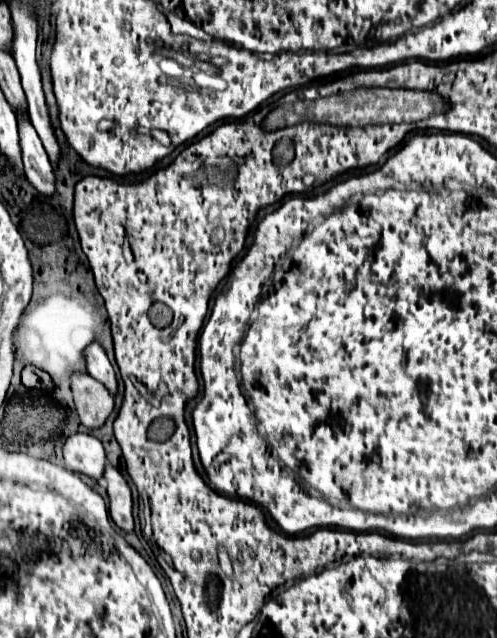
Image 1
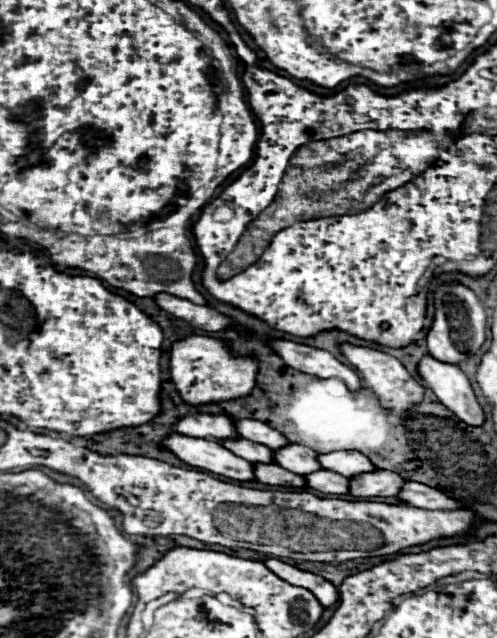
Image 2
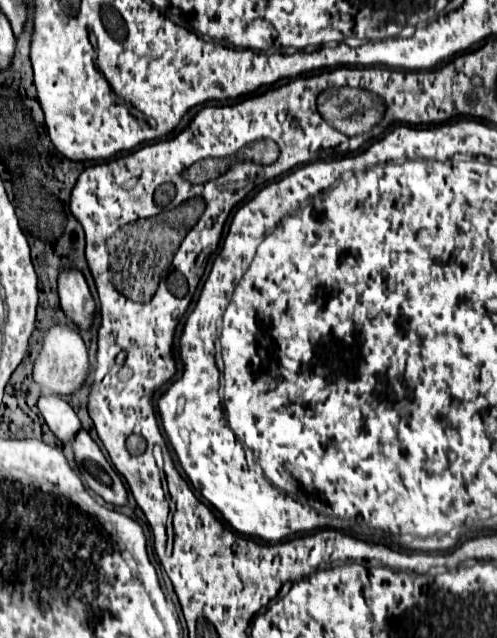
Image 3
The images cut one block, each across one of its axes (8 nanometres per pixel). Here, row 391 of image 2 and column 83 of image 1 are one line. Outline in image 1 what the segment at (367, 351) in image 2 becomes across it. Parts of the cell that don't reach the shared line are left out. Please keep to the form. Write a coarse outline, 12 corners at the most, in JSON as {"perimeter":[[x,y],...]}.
{"perimeter":[[86,372],[70,382],[80,422],[100,428],[112,394]]}

